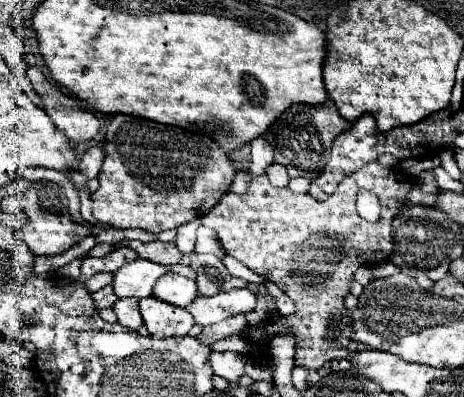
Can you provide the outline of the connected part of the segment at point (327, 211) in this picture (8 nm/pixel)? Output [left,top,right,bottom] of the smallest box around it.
[202,161,414,369]

